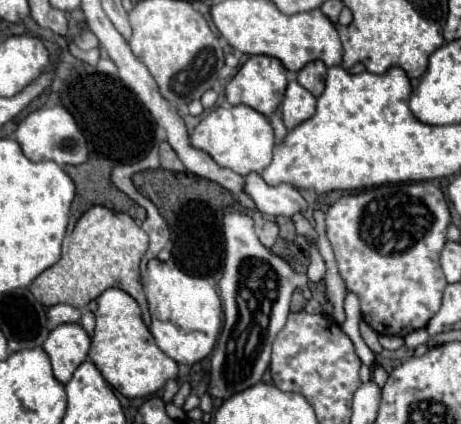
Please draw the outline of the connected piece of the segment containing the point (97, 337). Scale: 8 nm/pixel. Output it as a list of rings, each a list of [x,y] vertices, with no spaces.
[[[106,289],[98,299],[96,309],[96,329],[92,335],[90,361],[98,367],[102,377],[112,389],[124,397],[146,397],[164,387],[168,379],[178,375],[178,365],[154,343],[152,333],[142,321],[138,303],[122,289]]]

